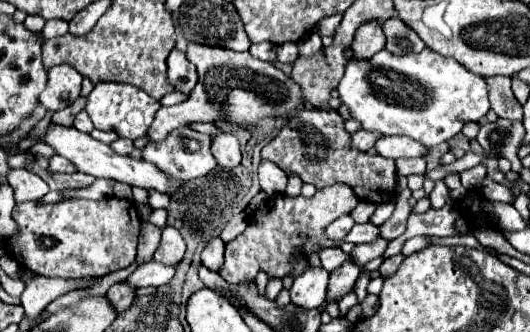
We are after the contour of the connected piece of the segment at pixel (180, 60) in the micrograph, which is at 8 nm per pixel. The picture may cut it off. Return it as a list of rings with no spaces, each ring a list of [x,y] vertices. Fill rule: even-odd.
[[[173,49],[167,57],[167,79],[173,85],[173,89],[183,95],[187,95],[197,83],[195,65],[179,49]]]

